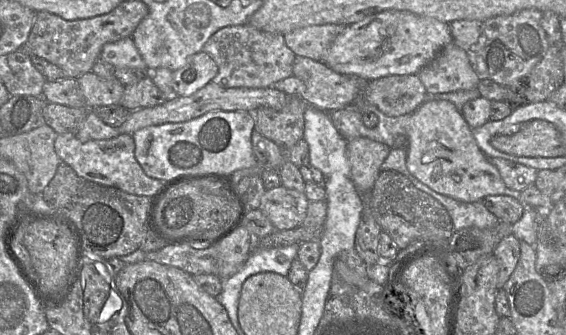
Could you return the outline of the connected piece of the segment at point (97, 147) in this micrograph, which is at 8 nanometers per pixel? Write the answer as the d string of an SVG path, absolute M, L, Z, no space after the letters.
M58 134L54 149L61 161L69 165L78 176L99 185L118 188L129 194L150 198L160 192L167 182L145 174L135 158L135 143L129 134L88 142L79 141L73 134Z

